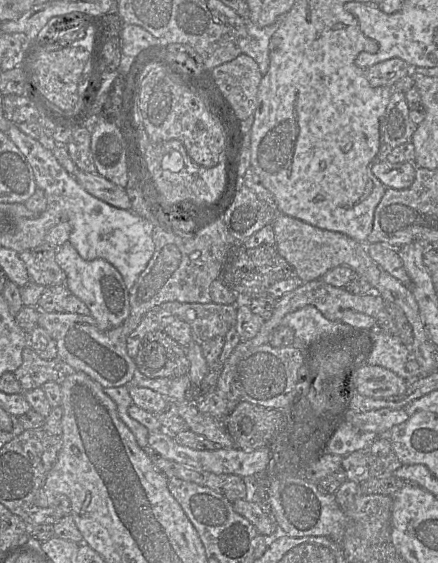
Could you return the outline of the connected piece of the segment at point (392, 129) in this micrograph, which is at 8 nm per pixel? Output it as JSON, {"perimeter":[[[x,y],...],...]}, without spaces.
{"perimeter":[[[394,90],[380,124],[380,135],[385,137],[389,149],[411,142],[417,125],[411,121],[409,113],[405,94]]]}

